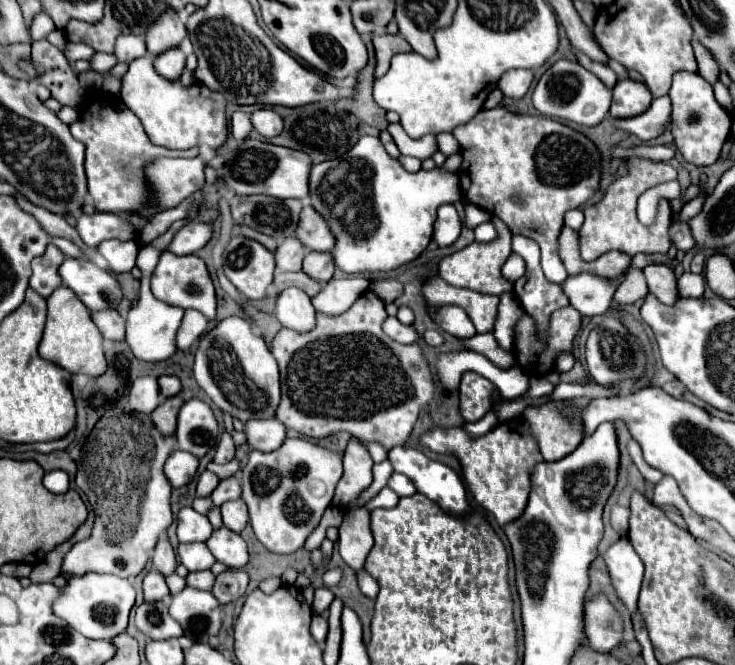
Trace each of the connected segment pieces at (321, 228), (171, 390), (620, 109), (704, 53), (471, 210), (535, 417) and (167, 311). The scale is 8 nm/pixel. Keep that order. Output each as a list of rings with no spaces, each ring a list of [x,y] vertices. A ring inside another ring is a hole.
[[[306,206],[300,212],[294,236],[302,242],[306,250],[330,252],[334,248],[334,236],[330,236],[330,230],[326,230],[326,220],[318,216],[312,206]]]
[[[160,376],[158,388],[160,388],[162,398],[172,398],[174,394],[180,392],[180,380],[176,376]]]
[[[620,80],[614,88],[614,100],[610,106],[612,118],[632,118],[648,110],[652,104],[650,90],[634,80]]]
[[[692,40],[692,48],[694,48],[694,54],[696,54],[696,60],[698,60],[698,74],[702,74],[702,78],[710,84],[714,84],[718,80],[718,64],[714,64],[714,58],[710,58],[708,50],[704,50],[704,46],[698,42],[698,40]]]
[[[466,206],[466,218],[464,218],[464,226],[466,228],[470,228],[470,230],[474,230],[480,222],[484,222],[484,220],[488,220],[488,214],[484,212],[484,210],[478,210],[478,206]]]
[[[576,398],[570,402],[556,402],[556,408],[554,402],[536,404],[536,406],[528,406],[522,412],[522,420],[528,424],[530,434],[536,440],[538,450],[546,462],[564,458],[566,454],[576,450],[578,444],[582,442],[580,424],[566,420],[566,416],[562,414],[562,408],[570,406],[572,402],[578,406],[586,406],[588,400]]]
[[[140,246],[138,252],[138,260],[136,266],[142,270],[142,288],[140,288],[140,298],[138,302],[132,306],[132,310],[126,316],[126,342],[132,348],[134,356],[146,362],[158,362],[158,360],[166,360],[176,352],[176,330],[180,326],[180,320],[184,316],[182,308],[174,308],[170,304],[164,304],[160,300],[156,300],[150,292],[150,274],[158,264],[160,258],[160,250],[154,246]]]

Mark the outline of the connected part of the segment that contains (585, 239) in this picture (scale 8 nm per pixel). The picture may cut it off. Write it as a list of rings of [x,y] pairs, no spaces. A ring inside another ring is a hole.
[[[630,156],[626,162],[628,162],[628,174],[614,180],[608,186],[608,190],[600,202],[584,208],[586,220],[578,232],[580,234],[580,256],[584,260],[596,260],[598,256],[602,256],[604,252],[610,252],[610,250],[618,250],[618,252],[624,252],[628,256],[634,256],[638,252],[642,252],[642,254],[666,254],[670,248],[670,238],[668,238],[668,226],[672,220],[670,204],[666,200],[662,200],[658,204],[656,222],[646,226],[636,216],[636,200],[648,188],[654,188],[666,180],[674,180],[676,170],[668,162],[654,162],[654,160],[638,158],[638,156]]]

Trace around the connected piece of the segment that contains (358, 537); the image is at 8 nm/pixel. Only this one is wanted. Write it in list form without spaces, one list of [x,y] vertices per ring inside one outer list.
[[[356,508],[348,510],[340,526],[340,556],[356,572],[362,570],[368,552],[372,550],[372,530],[370,530],[370,510]]]

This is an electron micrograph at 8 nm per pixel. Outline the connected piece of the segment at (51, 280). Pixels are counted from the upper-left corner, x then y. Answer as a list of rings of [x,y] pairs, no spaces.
[[[48,244],[46,252],[32,260],[30,288],[34,292],[38,292],[42,298],[48,298],[56,288],[62,286],[62,282],[58,278],[58,266],[60,266],[62,258],[64,258],[64,254],[54,244]]]

